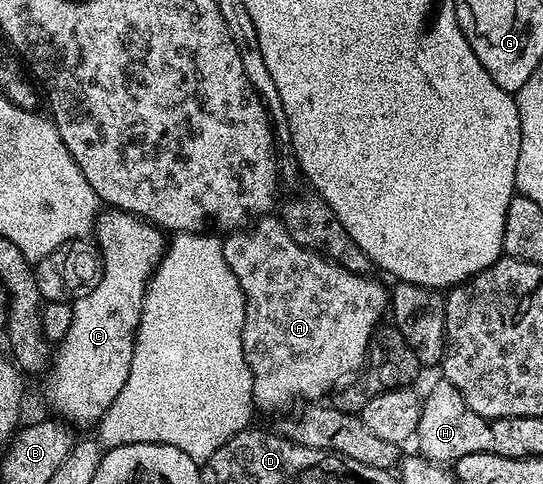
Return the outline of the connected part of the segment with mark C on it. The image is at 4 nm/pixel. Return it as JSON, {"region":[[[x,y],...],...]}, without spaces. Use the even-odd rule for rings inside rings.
{"region":[[[107,210],[96,219],[94,239],[99,239],[98,251],[103,257],[103,277],[97,286],[82,293],[71,304],[73,323],[69,326],[69,334],[58,341],[53,352],[53,363],[46,373],[47,388],[51,391],[51,400],[62,419],[72,425],[91,424],[103,419],[103,416],[113,406],[113,398],[121,394],[121,386],[125,386],[125,378],[129,378],[129,366],[133,366],[133,346],[135,332],[141,322],[143,303],[147,293],[147,284],[151,280],[159,261],[165,251],[165,236],[156,225],[142,220],[128,212]]]}

